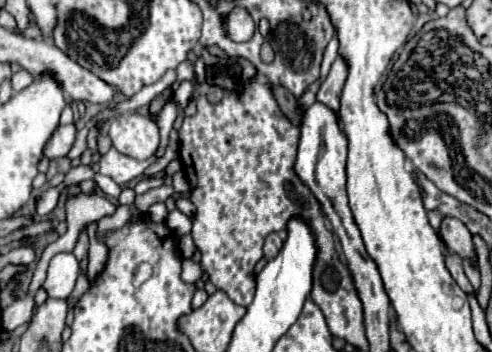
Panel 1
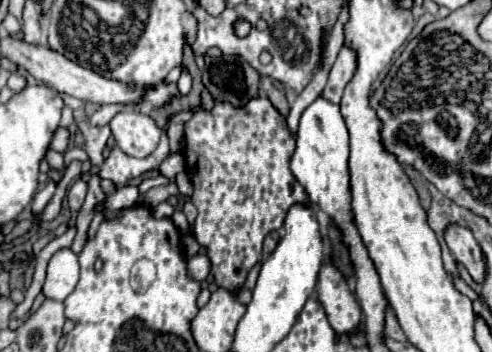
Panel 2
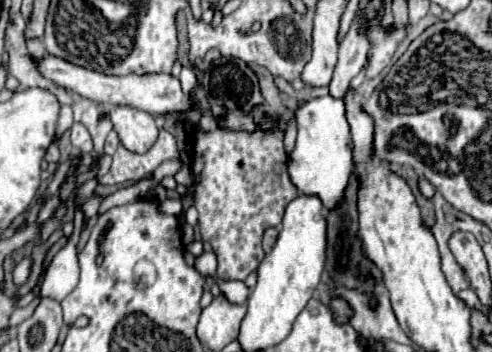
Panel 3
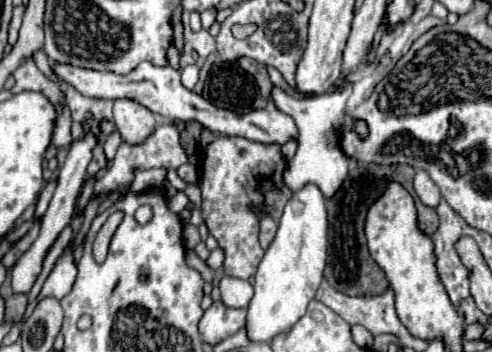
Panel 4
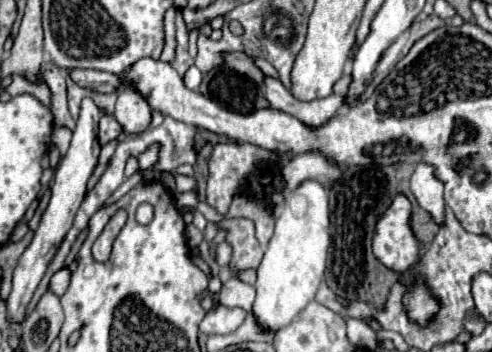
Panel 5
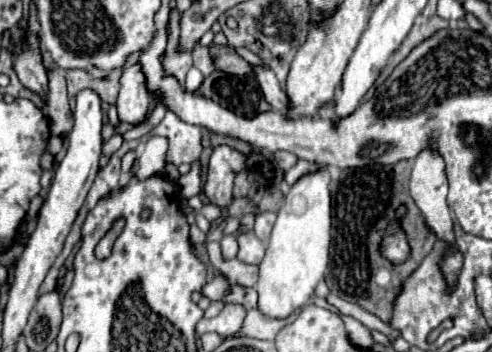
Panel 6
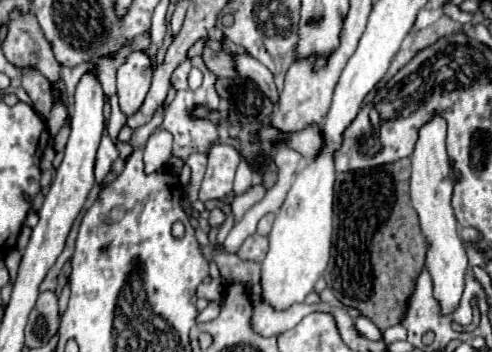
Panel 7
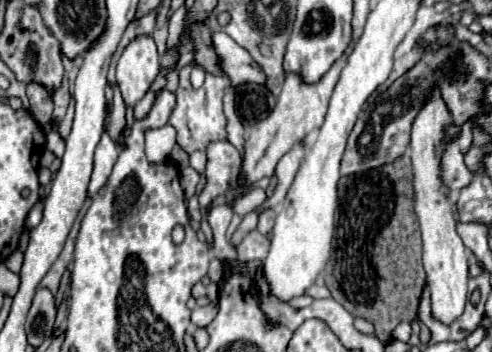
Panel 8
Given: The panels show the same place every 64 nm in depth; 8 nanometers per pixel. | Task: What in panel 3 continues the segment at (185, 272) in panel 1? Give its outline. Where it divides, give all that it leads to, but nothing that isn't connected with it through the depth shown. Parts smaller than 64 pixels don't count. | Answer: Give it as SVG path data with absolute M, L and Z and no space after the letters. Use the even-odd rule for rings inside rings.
M204 252L200 258L196 258L196 270L202 274L202 276L214 276L216 274L216 268L218 268L218 258L216 258L216 252Z

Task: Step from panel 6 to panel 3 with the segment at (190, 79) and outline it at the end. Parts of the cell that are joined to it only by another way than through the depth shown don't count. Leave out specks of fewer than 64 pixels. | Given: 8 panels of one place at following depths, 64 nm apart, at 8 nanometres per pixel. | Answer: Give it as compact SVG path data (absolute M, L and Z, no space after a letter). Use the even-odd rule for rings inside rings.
M182 68L182 74L180 74L180 82L182 82L182 90L184 92L190 92L194 86L196 86L196 72L194 72L194 68Z

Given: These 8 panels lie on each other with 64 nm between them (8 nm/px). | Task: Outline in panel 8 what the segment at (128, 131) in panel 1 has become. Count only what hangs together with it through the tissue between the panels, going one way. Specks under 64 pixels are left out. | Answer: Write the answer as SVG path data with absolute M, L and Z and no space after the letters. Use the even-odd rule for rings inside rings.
M148 34L136 36L122 52L116 78L126 106L134 106L150 90L150 84L160 72L160 54L156 42Z

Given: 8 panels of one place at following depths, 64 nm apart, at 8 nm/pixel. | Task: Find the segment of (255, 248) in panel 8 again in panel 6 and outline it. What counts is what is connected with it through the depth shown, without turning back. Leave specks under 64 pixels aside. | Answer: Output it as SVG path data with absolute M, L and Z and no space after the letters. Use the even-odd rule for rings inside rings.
M244 234L240 236L240 250L238 250L238 260L246 262L246 264L260 264L260 260L264 258L266 246L264 242L256 236L256 234Z

